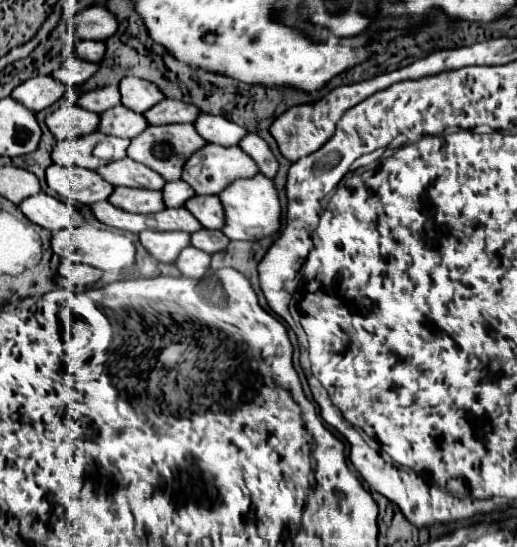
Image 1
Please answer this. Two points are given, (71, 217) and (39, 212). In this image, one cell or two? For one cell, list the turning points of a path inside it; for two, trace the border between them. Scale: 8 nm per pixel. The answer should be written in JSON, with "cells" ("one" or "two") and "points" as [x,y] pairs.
{"cells":"one","points":[[55,218]]}

